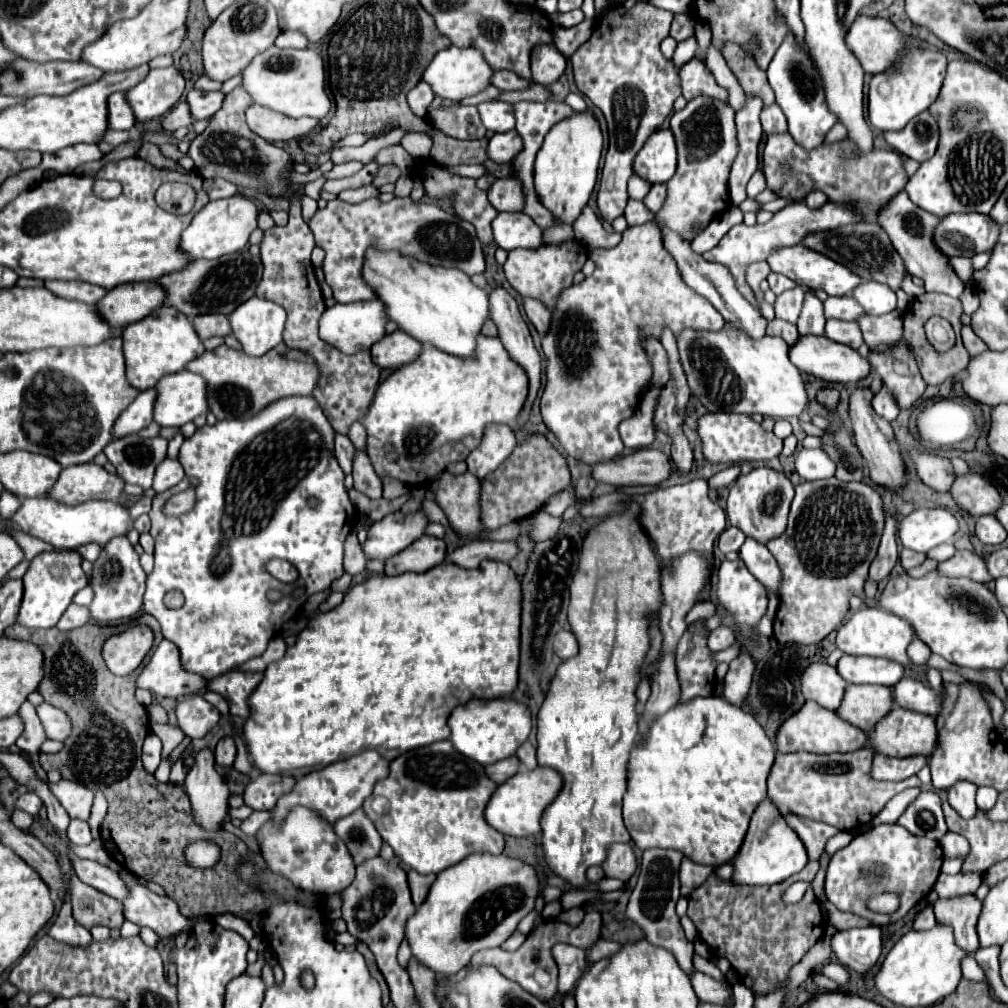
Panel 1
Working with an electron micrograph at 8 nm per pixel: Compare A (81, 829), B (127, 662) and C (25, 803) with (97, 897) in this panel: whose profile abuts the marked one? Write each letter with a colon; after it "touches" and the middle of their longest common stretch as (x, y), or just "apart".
A: apart
B: apart
C: apart

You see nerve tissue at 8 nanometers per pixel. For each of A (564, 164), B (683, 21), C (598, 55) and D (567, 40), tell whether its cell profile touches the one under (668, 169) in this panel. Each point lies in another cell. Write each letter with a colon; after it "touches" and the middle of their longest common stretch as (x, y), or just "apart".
A: apart
B: apart
C: touches (639, 150)
D: apart

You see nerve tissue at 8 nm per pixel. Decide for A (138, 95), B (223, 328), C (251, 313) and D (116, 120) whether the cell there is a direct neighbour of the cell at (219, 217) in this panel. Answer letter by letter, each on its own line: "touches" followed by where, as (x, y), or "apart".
A: apart
B: apart
C: apart
D: apart

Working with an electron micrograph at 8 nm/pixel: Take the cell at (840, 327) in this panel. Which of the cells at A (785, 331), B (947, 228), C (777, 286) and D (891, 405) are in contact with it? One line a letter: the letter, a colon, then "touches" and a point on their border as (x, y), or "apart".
A: apart
B: apart
C: apart
D: apart

